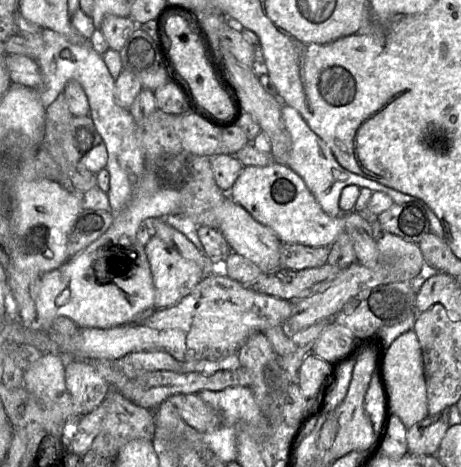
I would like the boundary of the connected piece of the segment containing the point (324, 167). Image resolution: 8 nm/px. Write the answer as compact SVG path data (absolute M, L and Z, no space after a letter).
M282 105L281 115L284 126L292 142L292 149L287 166L302 178L307 188L328 216L335 218L341 215L341 210L339 208L340 194L345 187L356 185L359 188L368 188L373 192L383 192L390 196L395 204L421 204L424 207L424 211L429 221L430 233L445 239L445 231L442 223L432 209L421 199L401 193L346 170L337 162L329 146L309 128L296 109L291 106Z

